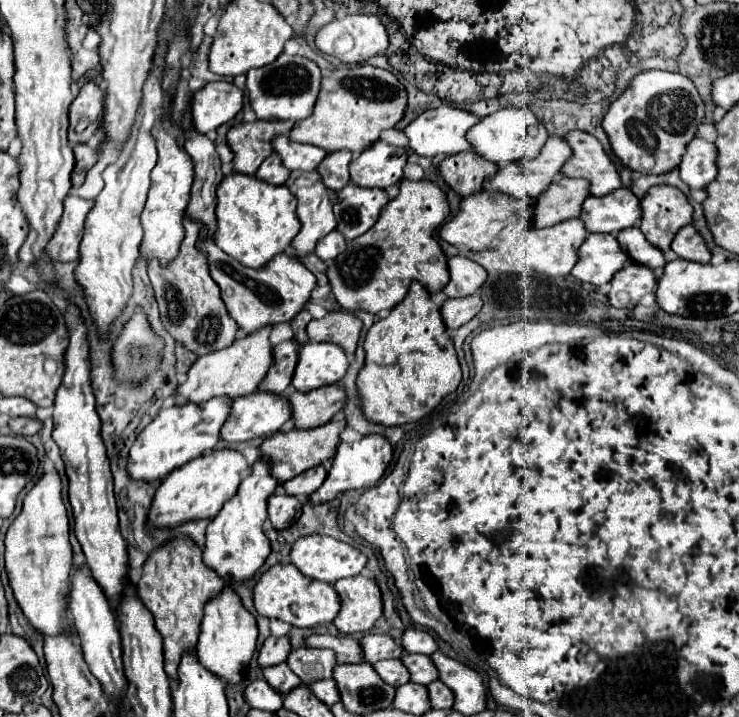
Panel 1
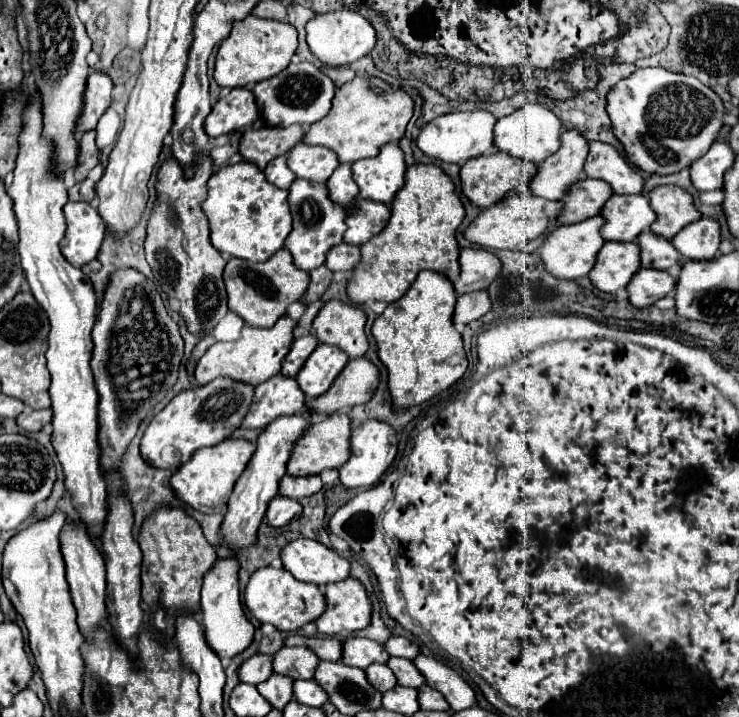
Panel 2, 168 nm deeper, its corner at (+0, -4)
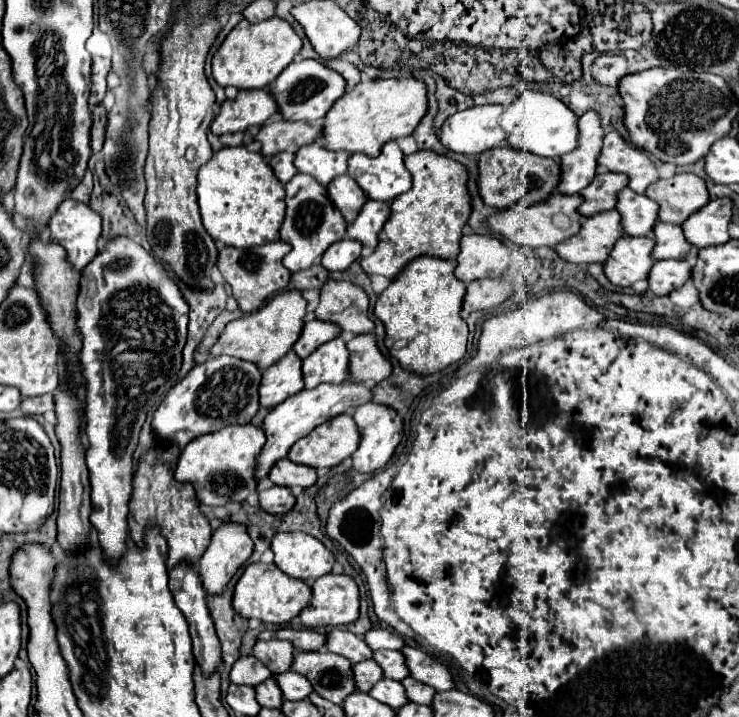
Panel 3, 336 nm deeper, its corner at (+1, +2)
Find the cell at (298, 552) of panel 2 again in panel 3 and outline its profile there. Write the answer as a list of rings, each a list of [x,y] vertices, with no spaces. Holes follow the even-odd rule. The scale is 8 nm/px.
[[[277,533],[271,541],[271,549],[275,553],[275,565],[283,573],[307,583],[331,573],[335,565],[333,553],[307,533]]]

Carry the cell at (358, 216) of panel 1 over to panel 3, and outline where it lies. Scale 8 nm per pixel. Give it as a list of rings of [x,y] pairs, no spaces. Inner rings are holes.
[[[367,199],[353,223],[347,225],[347,237],[367,247],[377,245],[377,235],[389,217],[389,205],[385,201]]]

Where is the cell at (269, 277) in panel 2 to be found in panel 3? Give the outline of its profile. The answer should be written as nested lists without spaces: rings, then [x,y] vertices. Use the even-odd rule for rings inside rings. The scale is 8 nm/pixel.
[[[277,239],[261,247],[253,249],[235,249],[235,247],[225,247],[219,251],[219,271],[223,279],[231,285],[233,297],[239,303],[243,313],[253,313],[257,311],[269,297],[285,289],[291,281],[291,271],[283,265],[283,257],[291,251],[291,245],[285,241]]]

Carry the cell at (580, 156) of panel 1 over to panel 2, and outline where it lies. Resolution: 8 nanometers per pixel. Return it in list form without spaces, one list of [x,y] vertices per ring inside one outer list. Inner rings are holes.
[[[590,141],[590,153],[584,171],[592,179],[602,179],[610,183],[614,193],[640,193],[644,179],[620,153],[608,143]]]

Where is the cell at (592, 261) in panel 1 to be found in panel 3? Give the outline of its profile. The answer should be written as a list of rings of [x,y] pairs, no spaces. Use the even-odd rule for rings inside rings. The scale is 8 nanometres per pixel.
[[[621,237],[603,265],[605,277],[617,287],[631,287],[635,281],[645,279],[653,265],[653,245],[651,237]]]

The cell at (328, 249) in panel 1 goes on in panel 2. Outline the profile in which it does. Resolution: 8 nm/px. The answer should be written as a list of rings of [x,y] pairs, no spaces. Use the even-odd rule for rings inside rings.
[[[340,243],[328,251],[324,265],[330,271],[352,271],[358,263],[360,263],[360,247]]]

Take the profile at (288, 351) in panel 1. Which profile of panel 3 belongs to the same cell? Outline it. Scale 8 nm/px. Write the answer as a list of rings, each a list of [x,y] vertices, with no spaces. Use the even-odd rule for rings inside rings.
[[[309,321],[303,327],[301,337],[293,345],[293,351],[297,353],[299,359],[305,359],[309,353],[313,353],[319,345],[339,337],[339,327],[331,325],[327,321]]]

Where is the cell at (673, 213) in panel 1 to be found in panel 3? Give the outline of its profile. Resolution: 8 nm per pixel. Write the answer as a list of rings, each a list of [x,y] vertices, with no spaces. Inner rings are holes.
[[[691,173],[655,181],[645,195],[659,203],[659,221],[681,225],[689,215],[709,203],[709,193],[701,177]]]

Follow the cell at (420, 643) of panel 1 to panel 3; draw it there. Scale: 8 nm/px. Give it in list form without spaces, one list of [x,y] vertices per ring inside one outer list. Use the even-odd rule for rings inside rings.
[[[371,629],[369,633],[365,633],[363,639],[367,641],[367,645],[369,645],[372,650],[400,650],[403,645],[405,645],[403,639],[401,639],[397,633],[387,631],[387,629]]]

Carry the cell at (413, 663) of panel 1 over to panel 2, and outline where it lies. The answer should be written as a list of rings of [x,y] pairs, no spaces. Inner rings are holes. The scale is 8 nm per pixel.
[[[390,657],[386,665],[392,669],[392,673],[398,679],[398,685],[402,685],[402,687],[414,687],[414,689],[418,689],[418,687],[422,687],[426,683],[424,677],[420,675],[420,671],[414,667],[414,663],[410,659]]]

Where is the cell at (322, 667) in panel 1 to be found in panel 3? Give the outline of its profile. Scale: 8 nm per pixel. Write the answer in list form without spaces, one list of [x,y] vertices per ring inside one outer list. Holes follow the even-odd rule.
[[[279,639],[257,641],[253,647],[253,655],[259,661],[263,661],[273,675],[279,675],[279,673],[291,671],[295,647],[291,645],[291,641],[279,641]]]

